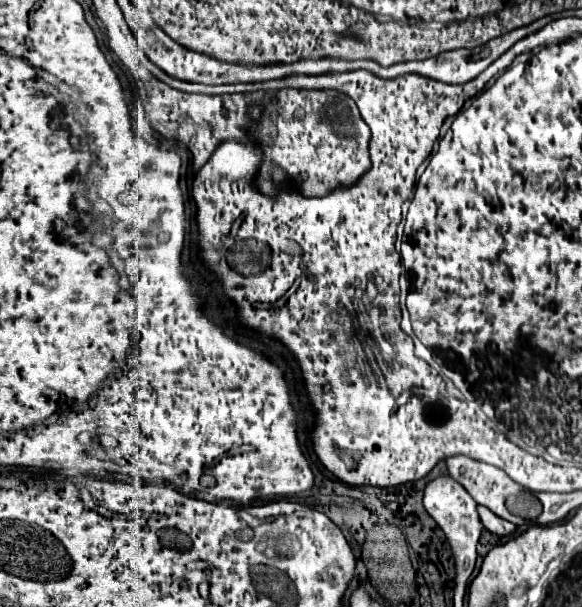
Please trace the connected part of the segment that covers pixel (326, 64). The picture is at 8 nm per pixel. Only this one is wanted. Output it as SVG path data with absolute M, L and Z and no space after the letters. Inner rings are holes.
M544 17L544 19L538 19L526 27L520 27L520 29L514 29L510 31L508 35L500 35L492 41L488 41L486 45L482 47L474 47L474 49L456 49L456 51L446 51L446 53L440 53L432 59L426 59L426 61L410 61L410 63L398 63L398 65L392 65L392 67L380 67L378 63L374 61L334 61L334 59L316 59L314 61L314 69L306 69L306 73L302 75L322 75L322 73L344 73L344 71L358 71L358 69L364 69L364 71L370 71L374 73L376 77L382 77L382 79L394 79L394 77L400 77L400 75L406 75L406 73L416 73L416 75L424 75L424 77L430 77L430 79L436 79L436 81L442 81L442 83L450 83L450 85L462 85L462 83L468 83L472 81L474 77L478 77L488 65L492 65L502 53L506 53L516 41L540 31L546 23L550 23L552 17Z

